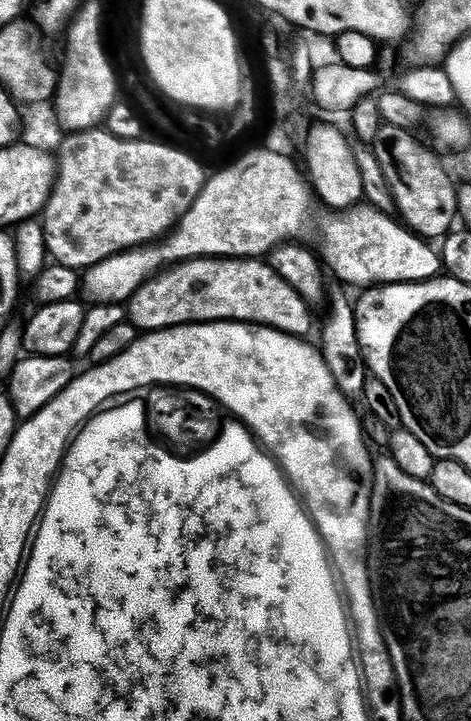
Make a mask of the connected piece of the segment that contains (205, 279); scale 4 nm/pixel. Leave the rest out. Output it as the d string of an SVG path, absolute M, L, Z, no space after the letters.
M201 258L186 260L148 280L132 295L126 312L133 327L144 334L183 324L243 322L304 338L312 328L313 309L263 259Z

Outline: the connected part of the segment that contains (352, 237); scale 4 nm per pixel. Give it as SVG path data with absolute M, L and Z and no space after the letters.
M357 206L347 214L333 215L336 217L320 228L319 251L333 277L345 285L357 284L360 290L367 290L385 284L421 284L423 280L434 280L441 275L441 253L432 249L425 237L417 236L395 219L392 221L380 212L364 207Z

